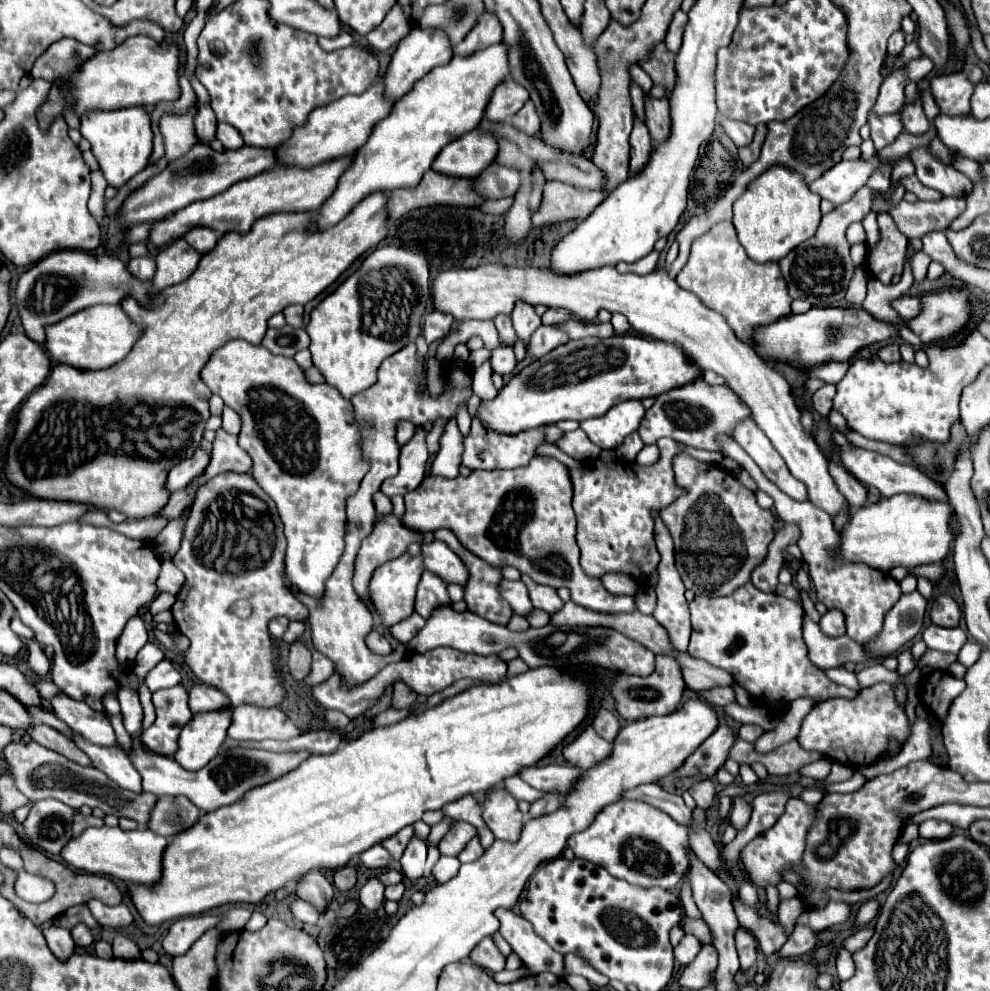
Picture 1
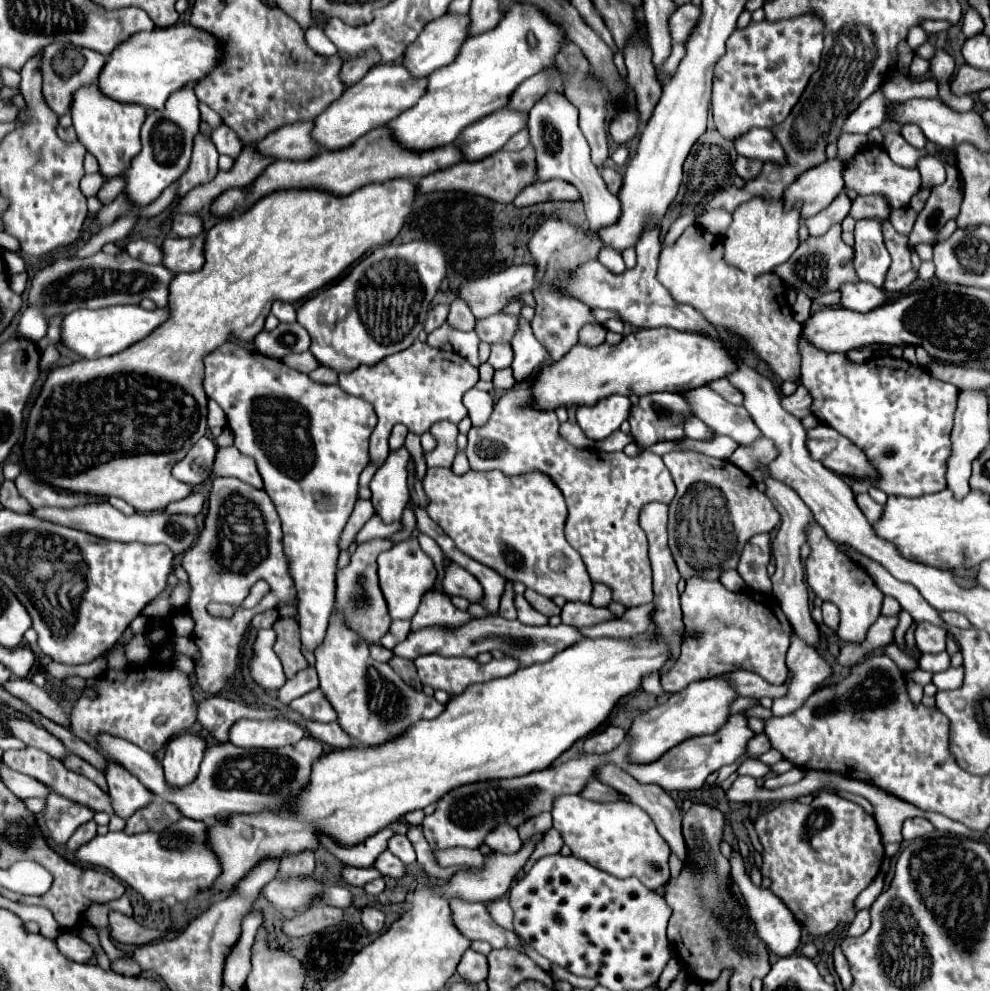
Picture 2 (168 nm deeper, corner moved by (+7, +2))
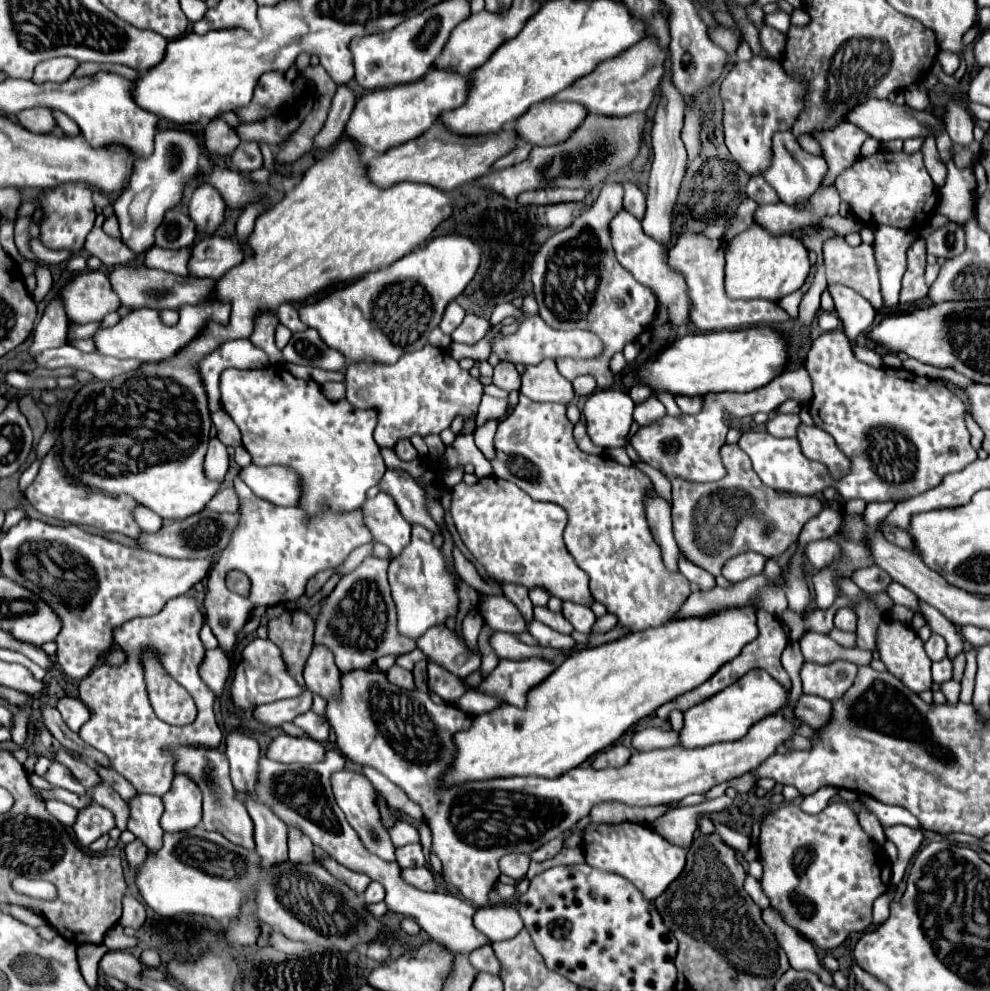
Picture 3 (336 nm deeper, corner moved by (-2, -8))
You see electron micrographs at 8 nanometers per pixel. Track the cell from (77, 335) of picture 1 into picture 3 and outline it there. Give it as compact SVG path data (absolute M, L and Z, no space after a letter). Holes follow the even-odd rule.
M201 302L201 304L195 304L195 306L185 304L185 306L179 308L179 322L175 326L167 326L167 324L161 322L159 310L137 308L131 314L123 316L119 320L119 324L115 324L113 328L97 332L95 344L97 344L97 350L101 354L107 354L107 356L137 358L137 360L143 360L143 362L161 362L161 360L169 360L175 354L179 354L187 344L191 344L201 334L201 330L209 322L227 326L229 314L231 314L231 306L223 304L223 302Z

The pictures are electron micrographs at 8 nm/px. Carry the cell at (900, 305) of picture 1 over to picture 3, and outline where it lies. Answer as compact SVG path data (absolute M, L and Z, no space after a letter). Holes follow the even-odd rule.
M829 284L827 292L831 294L831 298L835 302L835 310L845 326L845 334L855 345L857 336L865 328L869 328L875 318L873 308L869 306L869 302L865 302L865 298L861 298L861 294L857 294L855 290L849 290L847 286Z

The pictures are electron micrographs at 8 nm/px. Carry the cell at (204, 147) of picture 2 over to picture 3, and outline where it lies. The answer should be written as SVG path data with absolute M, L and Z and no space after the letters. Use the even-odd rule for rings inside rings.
M205 184L193 192L189 202L189 216L197 226L197 234L205 236L213 234L221 226L223 214L225 214L225 204L215 188Z

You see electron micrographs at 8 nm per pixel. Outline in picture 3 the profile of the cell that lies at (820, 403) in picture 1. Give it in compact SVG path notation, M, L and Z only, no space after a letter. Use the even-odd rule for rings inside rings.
M775 414L767 422L767 432L777 436L777 438L793 438L799 422L801 420L797 414Z

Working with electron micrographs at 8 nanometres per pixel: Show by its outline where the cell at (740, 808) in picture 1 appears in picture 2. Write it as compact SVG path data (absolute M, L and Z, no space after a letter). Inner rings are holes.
M734 848L732 850L732 856L730 856L730 864L732 864L732 878L736 880L736 884L740 886L744 898L746 898L746 904L748 904L748 910L750 910L750 916L754 920L754 924L758 924L758 936L766 942L766 946L778 954L778 956L788 956L788 954L794 954L796 948L800 945L801 940L801 924L792 916L792 912L788 912L788 908L784 906L784 902L774 896L770 890L766 888L756 888L750 880L750 876L746 874L746 868L744 868L744 862L740 858L740 852Z

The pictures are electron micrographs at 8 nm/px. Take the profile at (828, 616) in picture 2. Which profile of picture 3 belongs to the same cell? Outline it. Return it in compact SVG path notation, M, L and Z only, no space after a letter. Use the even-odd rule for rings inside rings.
M839 608L835 614L835 628L845 630L845 632L855 632L857 614L851 608Z

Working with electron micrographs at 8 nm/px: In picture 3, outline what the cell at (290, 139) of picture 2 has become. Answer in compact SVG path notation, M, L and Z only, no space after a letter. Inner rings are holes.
M341 84L335 98L333 98L333 104L331 104L331 110L329 110L329 118L323 126L323 130L315 136L315 142L313 142L313 150L321 150L321 148L331 148L335 144L335 140L341 138L343 130L345 130L345 124L351 116L351 110L355 106L355 96L353 96L353 90L349 90L349 86Z

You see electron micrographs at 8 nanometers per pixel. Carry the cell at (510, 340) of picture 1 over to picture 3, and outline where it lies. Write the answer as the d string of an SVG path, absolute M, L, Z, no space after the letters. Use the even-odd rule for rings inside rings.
M501 362L501 364L495 366L493 384L499 386L501 390L513 392L513 390L519 390L521 378L519 378L519 374L517 374L517 370L515 370L515 366L511 362Z

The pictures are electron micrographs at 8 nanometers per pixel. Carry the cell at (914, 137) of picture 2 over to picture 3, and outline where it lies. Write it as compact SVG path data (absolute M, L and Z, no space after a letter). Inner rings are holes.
M929 136L929 138L925 140L921 152L923 152L923 156L925 156L925 168L927 168L933 184L935 184L937 188L941 188L941 186L945 184L945 178L947 178L947 168L945 168L945 164L943 164L941 158L939 158L939 152L937 152L935 138L933 138L933 136Z

